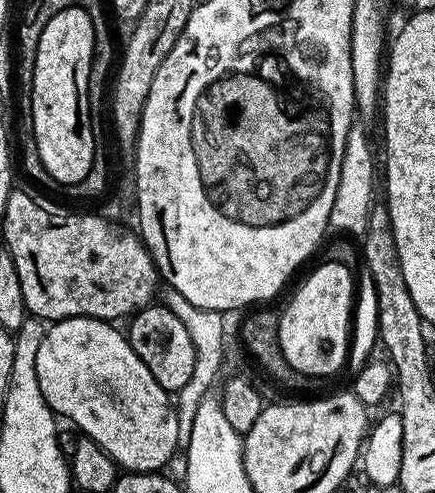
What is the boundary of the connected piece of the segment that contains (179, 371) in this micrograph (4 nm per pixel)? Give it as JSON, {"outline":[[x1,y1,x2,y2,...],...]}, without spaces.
{"outline":[[162,303,146,305,138,313,132,314,128,322,127,336,135,355,147,363,147,371,155,375,155,383,170,391,178,391,191,377,195,366,195,347,186,327,180,323,178,316,173,315]]}

